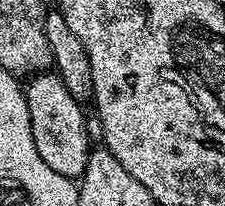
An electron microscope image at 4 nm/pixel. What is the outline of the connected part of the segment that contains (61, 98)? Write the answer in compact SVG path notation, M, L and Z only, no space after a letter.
M53 71L30 76L24 91L27 111L31 115L31 135L43 163L64 177L81 178L91 152L89 129L85 126L85 113L81 110L84 109L82 102L73 98L71 91L63 87L63 79Z

